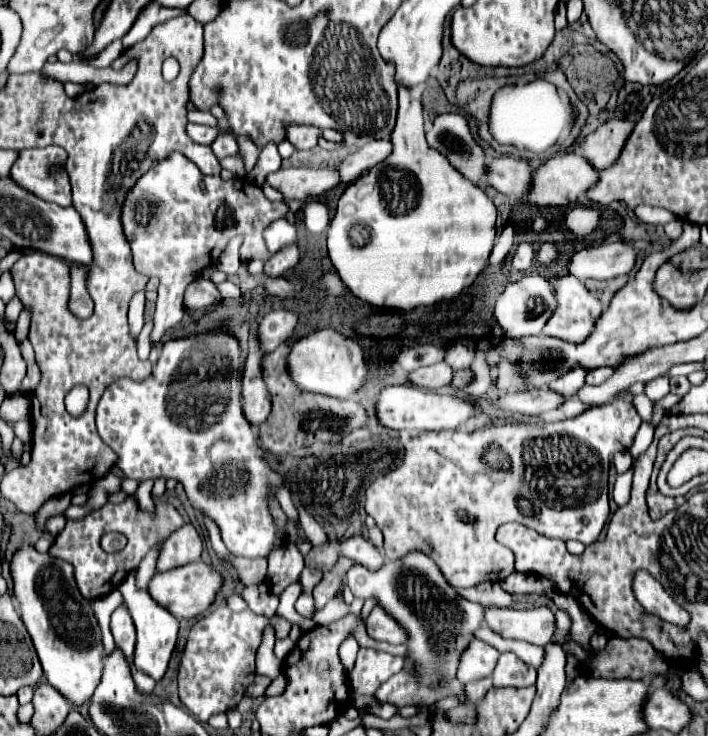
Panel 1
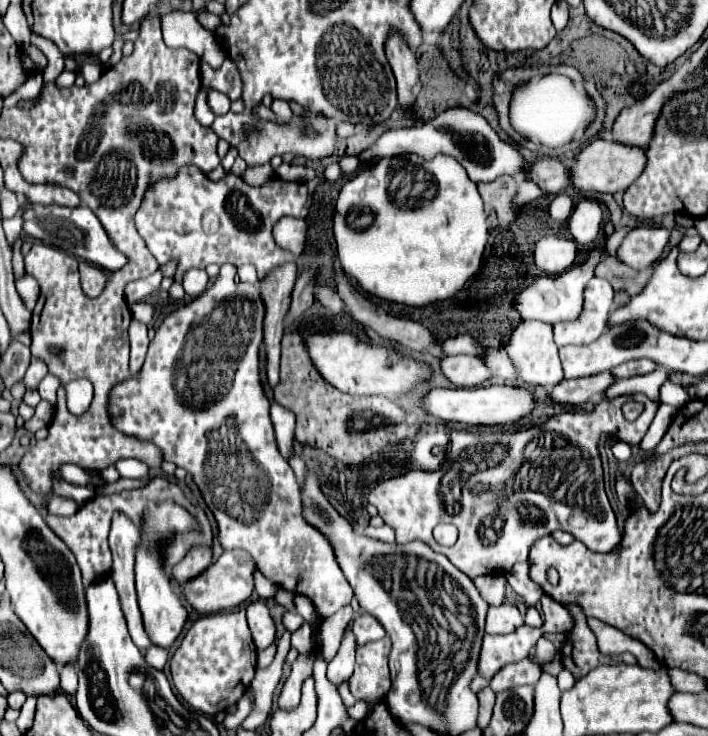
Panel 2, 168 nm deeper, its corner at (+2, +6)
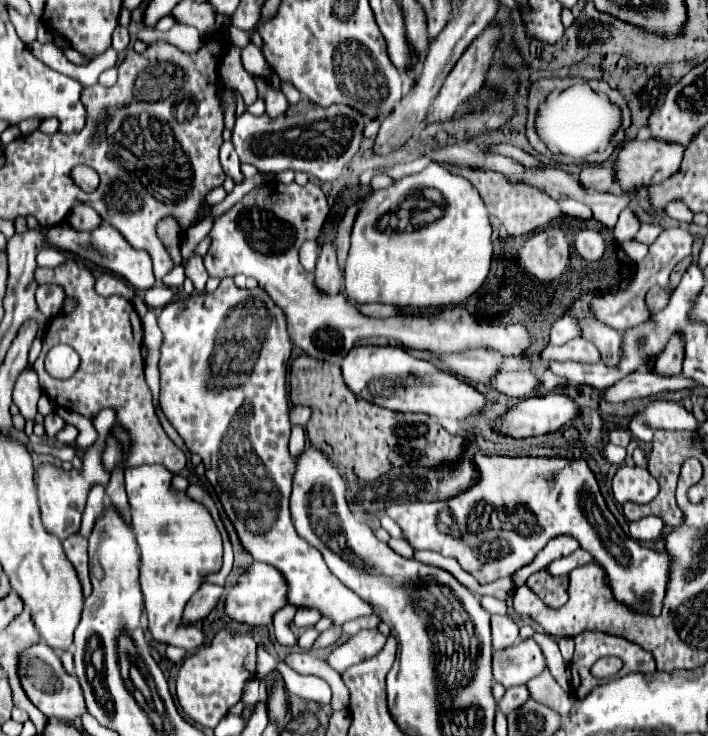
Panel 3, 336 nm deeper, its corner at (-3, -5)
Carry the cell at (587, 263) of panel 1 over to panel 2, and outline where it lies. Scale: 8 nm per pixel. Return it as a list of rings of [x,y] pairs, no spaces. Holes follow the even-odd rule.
[[[636,227],[626,233],[616,257],[632,269],[646,269],[662,257],[670,231],[664,227]]]

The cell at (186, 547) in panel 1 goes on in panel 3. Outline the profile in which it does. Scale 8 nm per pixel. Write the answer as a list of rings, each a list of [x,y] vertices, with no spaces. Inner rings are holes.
[[[205,582],[205,584],[199,588],[199,592],[187,602],[181,624],[197,624],[197,622],[201,622],[203,618],[207,618],[207,616],[211,614],[211,610],[217,606],[221,594],[223,594],[223,586],[219,588],[217,584]]]

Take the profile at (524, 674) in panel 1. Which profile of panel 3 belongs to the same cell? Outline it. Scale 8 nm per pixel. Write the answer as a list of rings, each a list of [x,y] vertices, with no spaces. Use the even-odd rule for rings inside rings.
[[[513,686],[513,688],[509,688],[509,690],[505,692],[505,696],[501,698],[499,708],[501,708],[503,714],[509,714],[509,712],[513,712],[515,708],[519,708],[521,704],[525,704],[527,700],[529,700],[527,688],[525,688],[525,686]]]

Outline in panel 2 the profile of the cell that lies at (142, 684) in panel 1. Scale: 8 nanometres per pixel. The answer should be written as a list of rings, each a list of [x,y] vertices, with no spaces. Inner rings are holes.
[[[150,647],[150,649],[146,651],[144,659],[146,659],[146,663],[148,663],[150,667],[162,671],[164,665],[166,665],[166,659],[168,659],[168,651],[166,651],[166,649],[160,649],[160,647]]]

